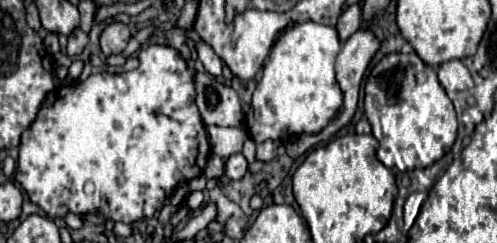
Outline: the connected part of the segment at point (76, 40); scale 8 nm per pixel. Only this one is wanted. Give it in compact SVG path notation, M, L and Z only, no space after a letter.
M76 28L76 30L68 36L68 46L66 46L68 56L78 56L78 54L84 50L86 44L88 44L88 34L82 32L80 28Z

